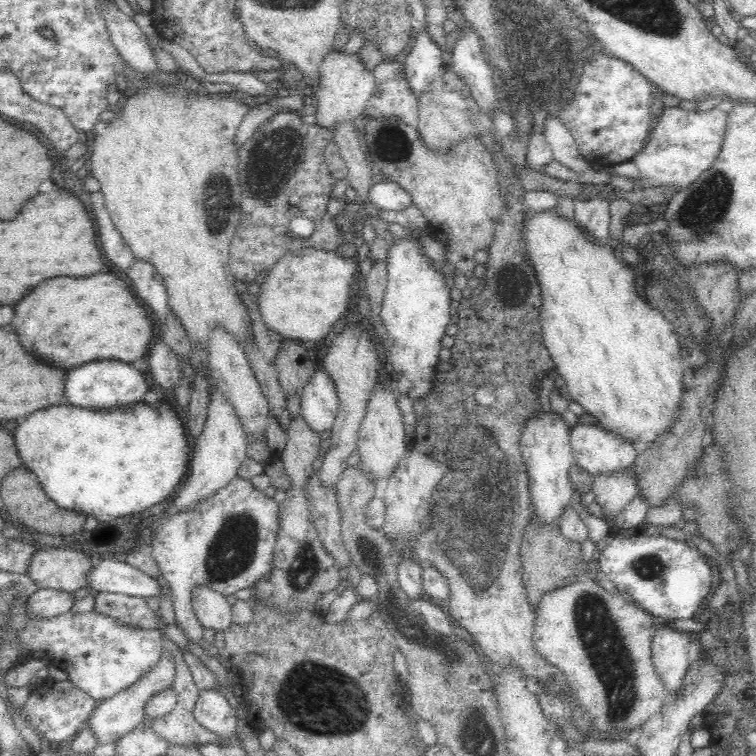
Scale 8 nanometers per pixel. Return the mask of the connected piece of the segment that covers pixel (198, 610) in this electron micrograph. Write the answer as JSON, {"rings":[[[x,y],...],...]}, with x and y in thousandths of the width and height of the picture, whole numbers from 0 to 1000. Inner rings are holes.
{"rings":[[[259,774],[254,780],[253,798],[261,821],[283,836],[296,833],[308,824],[306,802],[299,790],[272,774]]]}

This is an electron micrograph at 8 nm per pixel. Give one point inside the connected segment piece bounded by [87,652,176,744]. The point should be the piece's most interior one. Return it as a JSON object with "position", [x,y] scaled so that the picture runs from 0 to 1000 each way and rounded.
{"position":[148,950]}

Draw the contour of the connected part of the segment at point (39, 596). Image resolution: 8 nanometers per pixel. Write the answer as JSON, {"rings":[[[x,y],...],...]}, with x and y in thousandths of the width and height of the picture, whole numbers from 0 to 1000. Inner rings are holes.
{"rings":[[[69,776],[52,778],[33,792],[34,812],[45,816],[74,816],[93,810],[95,799],[98,788],[94,783]]]}

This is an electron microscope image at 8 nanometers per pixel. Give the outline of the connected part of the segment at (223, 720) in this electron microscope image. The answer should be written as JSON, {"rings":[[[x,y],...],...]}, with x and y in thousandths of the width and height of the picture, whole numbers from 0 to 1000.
{"rings":[[[270,911],[261,923],[257,939],[257,950],[267,962],[288,972],[288,984],[306,985],[292,981],[294,978],[304,978],[312,974],[312,950],[302,923],[294,915],[288,917],[283,911]]]}

